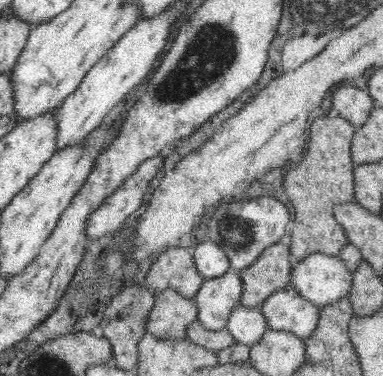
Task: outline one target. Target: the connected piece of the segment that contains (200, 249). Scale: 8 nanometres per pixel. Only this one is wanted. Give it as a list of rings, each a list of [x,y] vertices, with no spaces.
[[[203,240],[192,249],[193,260],[204,279],[219,278],[231,270],[230,260],[224,250],[213,241]]]

